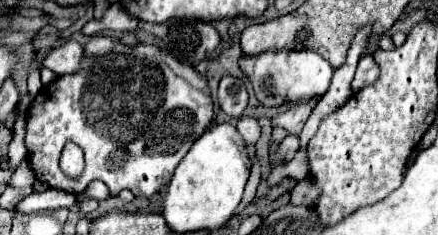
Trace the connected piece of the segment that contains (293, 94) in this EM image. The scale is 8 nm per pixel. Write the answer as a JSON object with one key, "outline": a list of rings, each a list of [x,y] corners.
{"outline":[[[277,51],[261,53],[257,57],[241,57],[241,71],[249,77],[253,91],[261,105],[279,107],[285,103],[309,103],[327,93],[333,79],[333,67],[315,51]]]}

